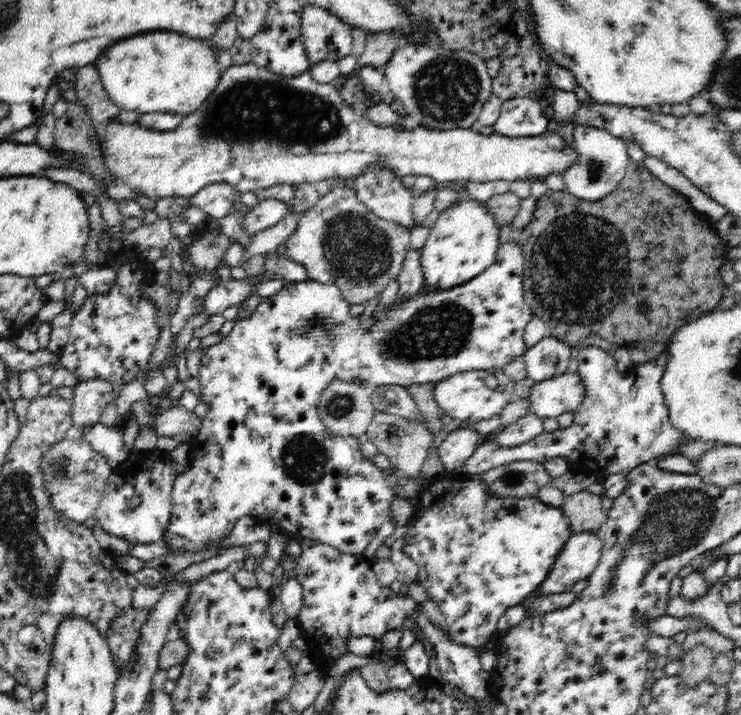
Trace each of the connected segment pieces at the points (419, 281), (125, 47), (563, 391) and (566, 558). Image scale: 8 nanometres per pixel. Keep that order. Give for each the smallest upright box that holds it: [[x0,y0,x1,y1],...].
[[397,248,423,300],[94,30,222,116],[528,372,587,419],[537,532,603,594]]

